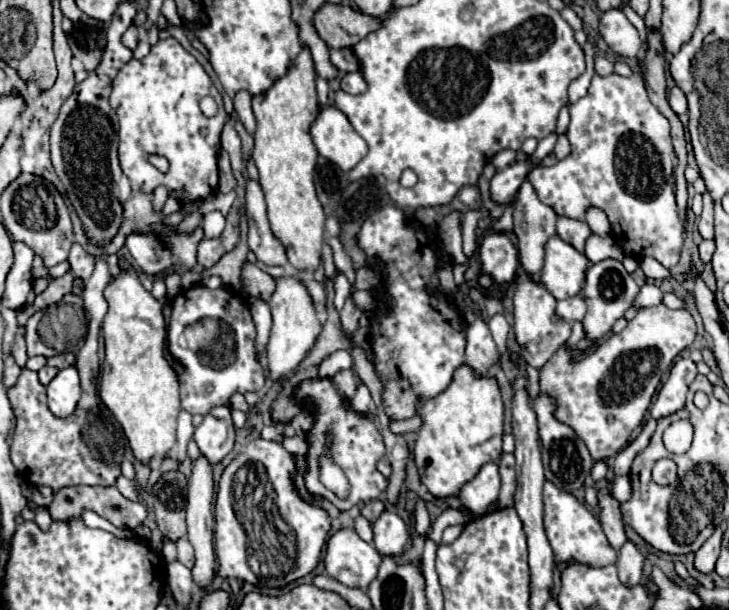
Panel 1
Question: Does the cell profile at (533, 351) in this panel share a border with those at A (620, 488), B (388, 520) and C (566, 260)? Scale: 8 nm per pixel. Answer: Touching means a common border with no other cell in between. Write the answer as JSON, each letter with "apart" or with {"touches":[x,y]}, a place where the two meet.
{"A":"apart","B":"apart","C":{"touches":[548,291]}}

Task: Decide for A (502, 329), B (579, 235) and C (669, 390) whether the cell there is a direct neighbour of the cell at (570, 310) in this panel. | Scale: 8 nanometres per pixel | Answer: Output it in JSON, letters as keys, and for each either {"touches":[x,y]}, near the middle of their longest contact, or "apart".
{"A":"apart","B":"apart","C":"apart"}

